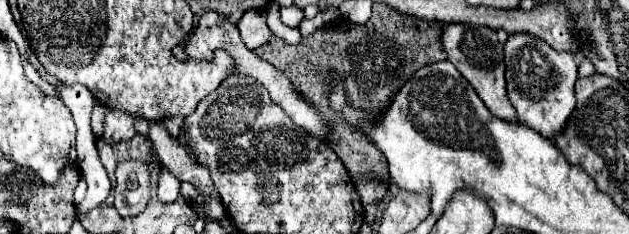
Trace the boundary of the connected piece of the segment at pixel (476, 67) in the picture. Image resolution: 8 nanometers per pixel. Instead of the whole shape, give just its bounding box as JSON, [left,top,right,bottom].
[443,25,519,123]

